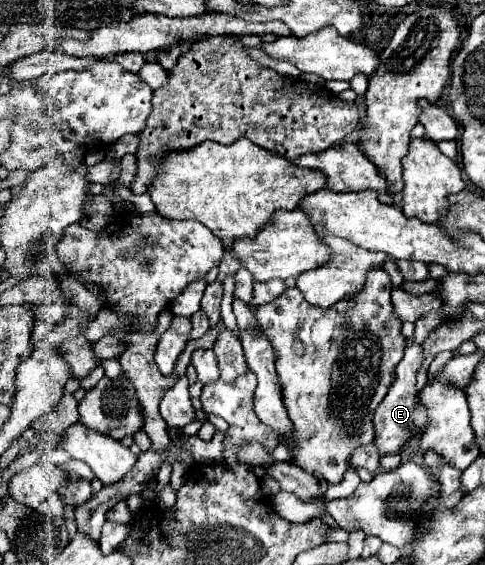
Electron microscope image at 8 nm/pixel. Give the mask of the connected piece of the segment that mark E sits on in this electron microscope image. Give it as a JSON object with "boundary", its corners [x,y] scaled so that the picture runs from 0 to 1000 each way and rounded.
{"boundary":[[[841,607],[829,639],[816,646],[816,671],[812,671],[800,699],[788,706],[779,727],[771,731],[771,763],[775,763],[771,784],[779,788],[779,798],[788,798],[788,805],[825,802],[829,791],[845,777],[866,773],[866,766],[874,766],[874,759],[882,756],[878,720],[866,710],[862,692],[858,692],[858,657],[866,653],[870,639],[874,639],[874,618],[870,618],[870,611]]]}

